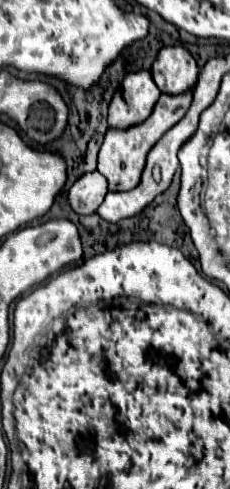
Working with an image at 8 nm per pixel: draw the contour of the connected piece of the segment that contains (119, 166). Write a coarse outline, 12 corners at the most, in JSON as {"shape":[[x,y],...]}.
{"shape":[[191,91],[163,93],[129,129],[107,129],[97,171],[109,191],[139,183],[149,149],[187,113]]}

